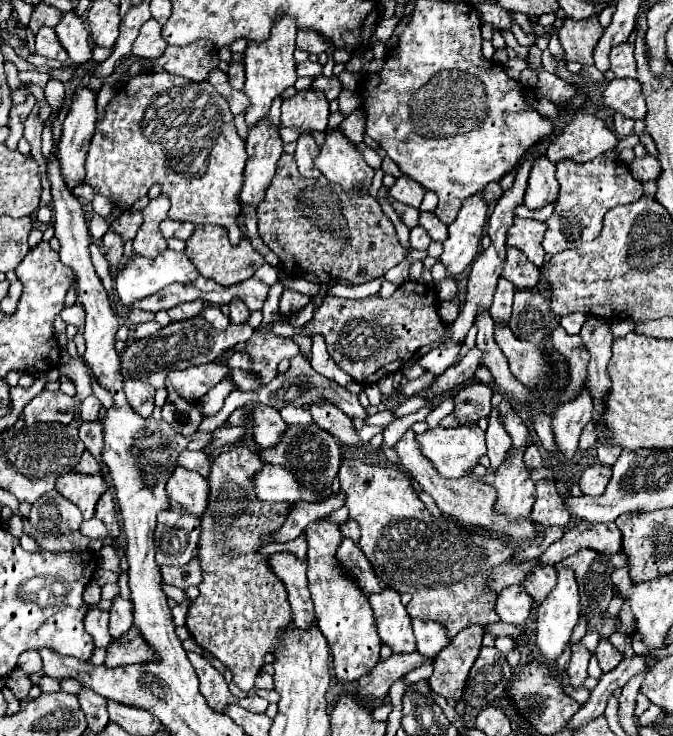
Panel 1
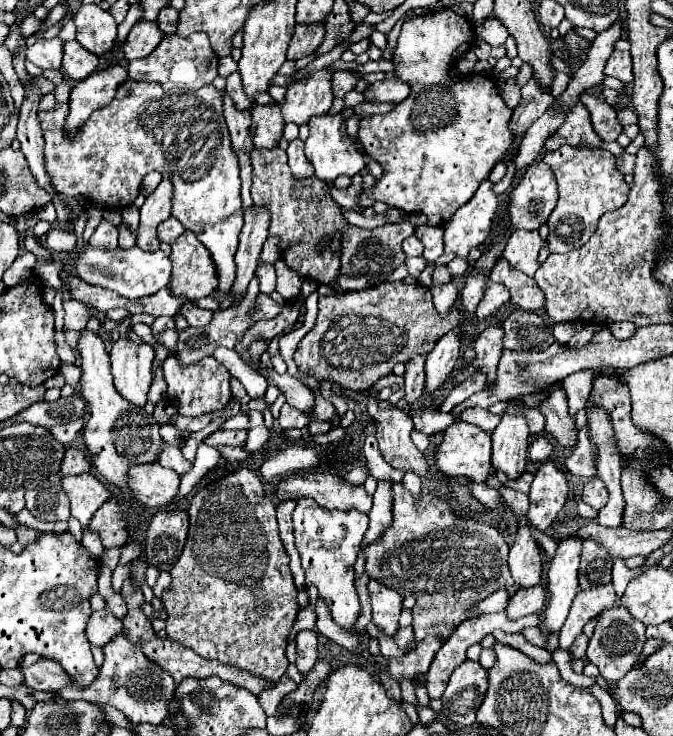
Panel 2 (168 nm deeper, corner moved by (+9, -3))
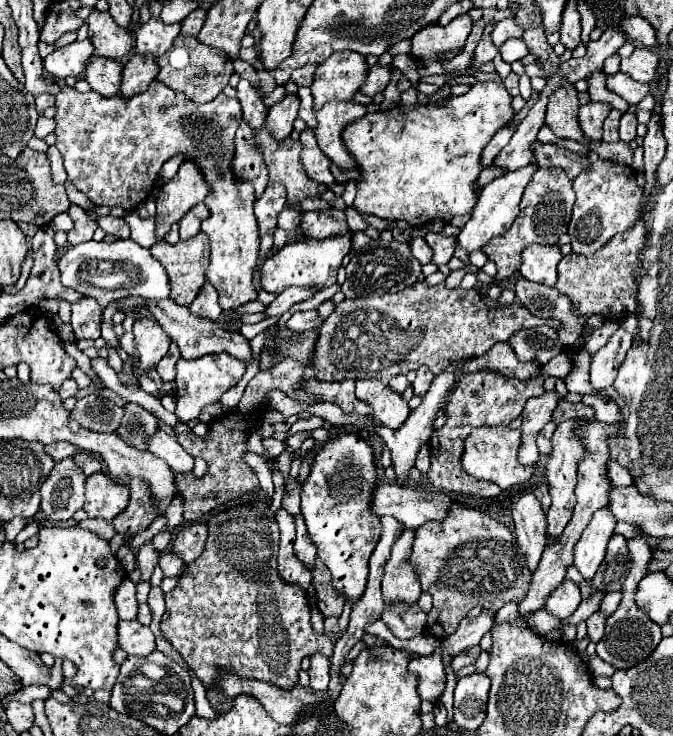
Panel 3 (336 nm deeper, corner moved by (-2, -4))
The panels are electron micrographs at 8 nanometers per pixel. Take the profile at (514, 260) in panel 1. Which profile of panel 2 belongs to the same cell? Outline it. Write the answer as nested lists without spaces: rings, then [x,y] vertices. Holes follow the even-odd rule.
[[[503,257],[493,267],[491,281],[505,285],[511,291],[511,303],[515,303],[519,309],[537,311],[545,303],[543,291],[537,287],[537,283],[531,277],[527,277],[525,273],[511,267],[511,263]]]

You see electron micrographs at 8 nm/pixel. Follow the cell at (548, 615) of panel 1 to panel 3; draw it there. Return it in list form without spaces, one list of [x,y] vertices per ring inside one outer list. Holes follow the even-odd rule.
[[[600,508],[590,520],[590,524],[586,526],[580,542],[574,548],[574,556],[576,556],[574,566],[584,578],[590,580],[596,574],[598,566],[602,564],[606,546],[614,534],[616,522],[618,520],[612,516],[608,508]]]

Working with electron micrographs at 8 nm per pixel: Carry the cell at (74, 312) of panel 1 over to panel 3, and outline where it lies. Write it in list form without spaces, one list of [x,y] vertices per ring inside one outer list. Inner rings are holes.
[[[84,298],[72,304],[72,330],[78,340],[100,338],[100,306],[94,298]]]

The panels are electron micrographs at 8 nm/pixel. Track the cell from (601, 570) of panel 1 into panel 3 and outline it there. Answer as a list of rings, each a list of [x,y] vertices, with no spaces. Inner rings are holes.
[[[614,534],[608,550],[606,550],[606,558],[600,564],[596,576],[590,580],[594,590],[600,592],[616,592],[622,590],[622,584],[628,576],[628,568],[630,568],[630,556],[628,556],[628,546],[626,546],[626,538],[620,534]]]

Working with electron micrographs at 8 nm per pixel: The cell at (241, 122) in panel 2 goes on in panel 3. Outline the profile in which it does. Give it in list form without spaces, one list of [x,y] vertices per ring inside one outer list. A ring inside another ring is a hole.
[[[240,124],[236,132],[236,152],[232,160],[232,172],[238,180],[248,180],[254,186],[256,200],[260,198],[260,192],[268,186],[268,170],[262,160],[262,152],[254,146],[254,130],[248,124]]]

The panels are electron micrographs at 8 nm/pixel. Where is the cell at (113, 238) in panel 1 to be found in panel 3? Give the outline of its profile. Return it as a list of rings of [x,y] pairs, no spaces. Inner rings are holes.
[[[88,210],[88,216],[92,220],[96,220],[96,224],[106,232],[106,234],[114,234],[118,238],[130,238],[130,228],[122,218],[116,216],[96,216],[94,212]]]

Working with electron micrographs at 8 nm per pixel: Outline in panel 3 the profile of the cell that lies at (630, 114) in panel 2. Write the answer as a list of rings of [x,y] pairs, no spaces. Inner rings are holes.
[[[626,112],[622,116],[622,120],[620,120],[620,140],[626,142],[626,144],[630,144],[636,138],[636,126],[638,126],[636,114]]]

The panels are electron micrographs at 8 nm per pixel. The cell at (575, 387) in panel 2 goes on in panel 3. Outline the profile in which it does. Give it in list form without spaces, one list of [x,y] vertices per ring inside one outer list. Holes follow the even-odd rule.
[[[618,328],[608,344],[600,348],[596,354],[592,354],[592,366],[590,366],[590,382],[594,390],[604,390],[610,388],[620,364],[626,358],[628,348],[632,346],[632,334],[626,332],[624,328]]]

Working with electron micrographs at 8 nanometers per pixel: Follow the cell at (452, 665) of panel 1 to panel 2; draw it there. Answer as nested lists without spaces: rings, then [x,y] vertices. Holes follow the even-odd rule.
[[[487,613],[487,615],[475,617],[475,619],[463,621],[463,623],[453,631],[453,635],[443,643],[443,647],[437,651],[437,655],[435,655],[433,661],[431,661],[431,667],[429,667],[429,671],[427,671],[427,675],[425,675],[425,685],[427,685],[429,697],[431,697],[431,699],[439,699],[439,697],[443,695],[443,691],[445,691],[445,687],[447,687],[447,683],[449,683],[451,673],[467,659],[465,653],[467,653],[467,649],[469,649],[473,643],[479,643],[485,635],[489,635],[489,633],[493,633],[493,631],[517,633],[517,631],[521,631],[521,629],[525,629],[525,627],[535,627],[535,625],[539,625],[539,617],[537,617],[537,615],[527,615],[527,617],[521,617],[521,619],[517,619],[517,621],[511,621],[505,613]]]

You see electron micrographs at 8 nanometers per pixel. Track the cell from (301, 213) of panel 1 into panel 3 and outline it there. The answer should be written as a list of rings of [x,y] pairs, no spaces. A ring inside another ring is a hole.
[[[268,128],[256,130],[256,146],[262,148],[270,182],[282,182],[288,190],[288,204],[300,204],[304,198],[318,198],[326,186],[312,182],[300,164],[300,142],[292,138],[276,140]]]

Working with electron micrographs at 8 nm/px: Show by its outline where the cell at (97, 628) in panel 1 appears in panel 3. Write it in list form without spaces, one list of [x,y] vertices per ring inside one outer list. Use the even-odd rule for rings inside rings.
[[[136,620],[118,624],[118,642],[122,650],[134,656],[148,656],[150,652],[156,650],[152,630]]]

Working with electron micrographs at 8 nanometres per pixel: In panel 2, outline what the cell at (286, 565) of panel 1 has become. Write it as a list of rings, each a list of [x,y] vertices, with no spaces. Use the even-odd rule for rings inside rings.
[[[313,629],[297,631],[297,667],[301,673],[309,673],[317,663],[317,633]]]

